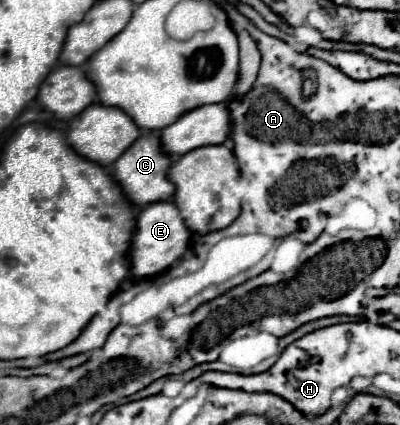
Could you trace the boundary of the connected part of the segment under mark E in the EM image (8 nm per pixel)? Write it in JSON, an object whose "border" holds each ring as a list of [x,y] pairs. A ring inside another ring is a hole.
{"border":[[[159,201],[139,209],[133,243],[129,243],[131,275],[137,279],[145,279],[167,271],[173,265],[173,261],[181,259],[181,255],[187,251],[189,239],[191,239],[191,233],[185,225],[181,211],[173,201]]]}

